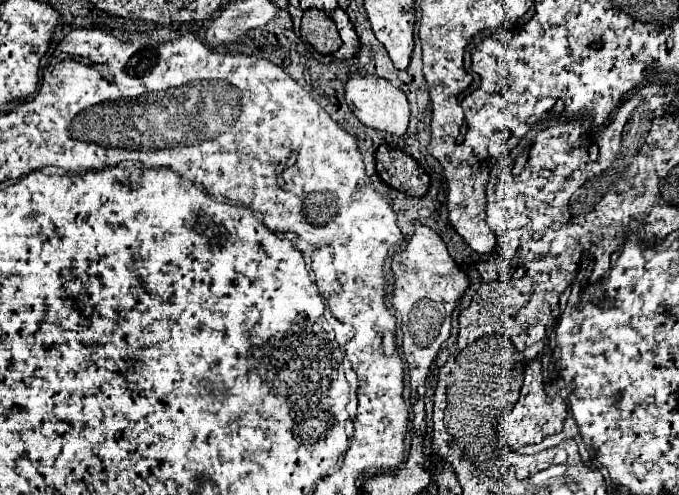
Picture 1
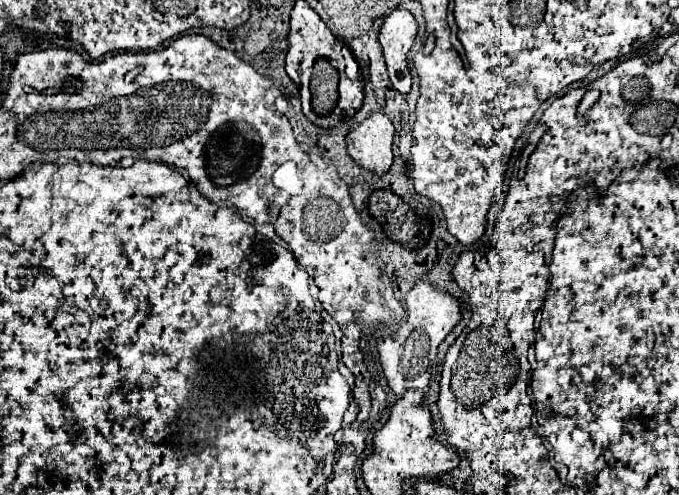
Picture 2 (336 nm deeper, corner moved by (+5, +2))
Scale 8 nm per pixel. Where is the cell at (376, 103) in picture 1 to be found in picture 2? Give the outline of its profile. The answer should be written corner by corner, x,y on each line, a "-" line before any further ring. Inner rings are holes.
375,111
347,133
347,151
361,167
383,173
393,163
393,133
391,119

